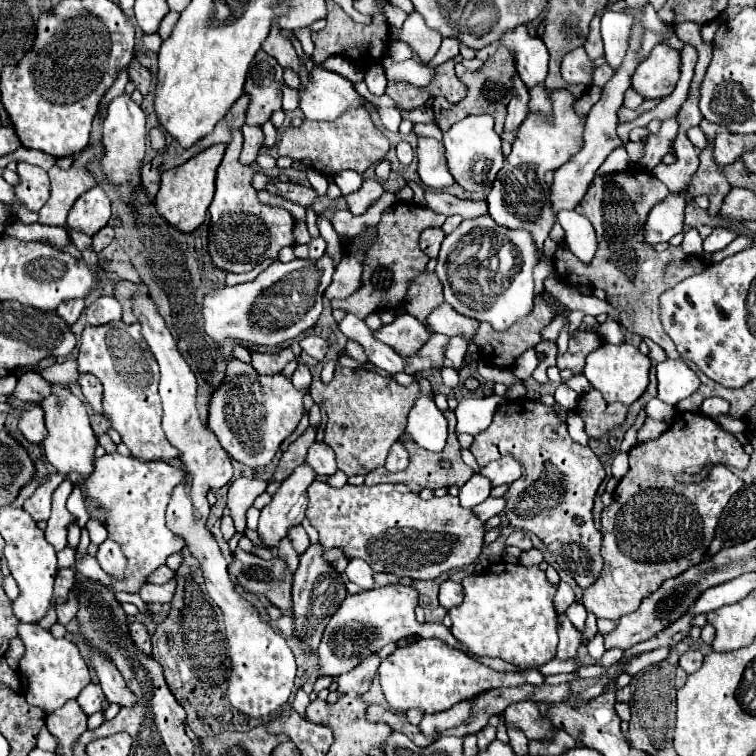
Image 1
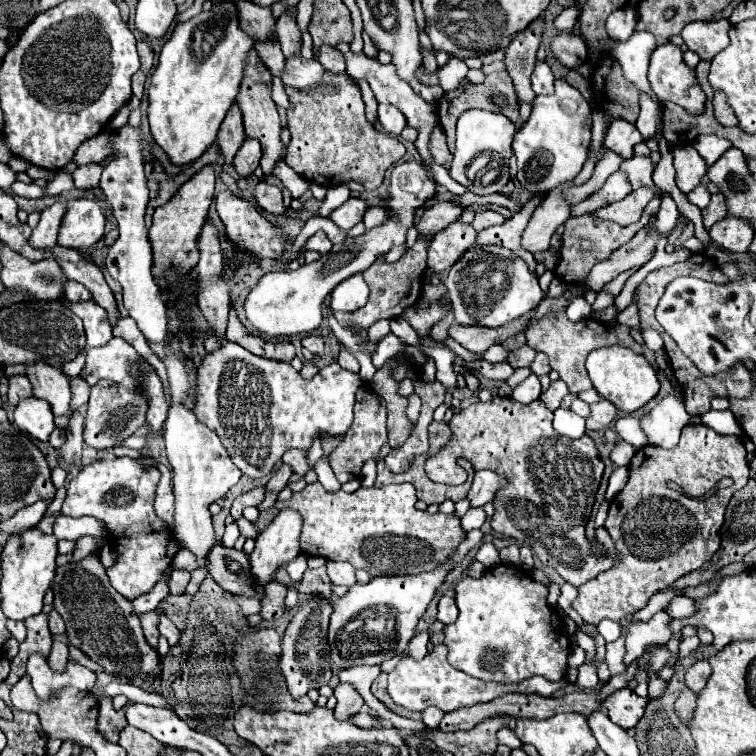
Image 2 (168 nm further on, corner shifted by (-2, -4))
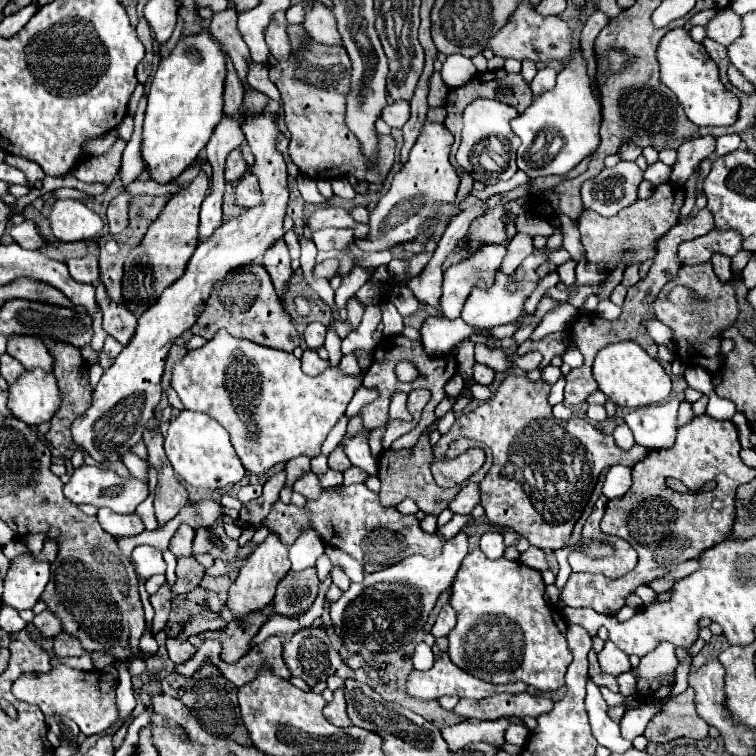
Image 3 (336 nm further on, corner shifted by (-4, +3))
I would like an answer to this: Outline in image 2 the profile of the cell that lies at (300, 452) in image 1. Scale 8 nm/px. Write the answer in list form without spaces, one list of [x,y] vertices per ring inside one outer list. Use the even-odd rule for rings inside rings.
[[[283,463],[281,467],[279,467],[279,471],[269,479],[269,483],[265,485],[265,499],[263,499],[263,503],[257,507],[259,511],[265,511],[265,509],[269,509],[269,507],[273,507],[275,505],[275,501],[277,501],[277,495],[279,495],[279,491],[287,485],[287,481],[289,481],[289,477],[293,475],[293,469],[287,465],[287,463]]]

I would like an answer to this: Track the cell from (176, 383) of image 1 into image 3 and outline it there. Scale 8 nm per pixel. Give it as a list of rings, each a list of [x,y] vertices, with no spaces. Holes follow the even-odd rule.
[[[183,410],[175,420],[171,420],[169,432],[165,438],[165,452],[175,472],[191,486],[197,486],[197,488],[217,490],[231,484],[231,480],[233,484],[237,484],[245,476],[245,468],[231,446],[227,430],[219,422],[199,412]]]

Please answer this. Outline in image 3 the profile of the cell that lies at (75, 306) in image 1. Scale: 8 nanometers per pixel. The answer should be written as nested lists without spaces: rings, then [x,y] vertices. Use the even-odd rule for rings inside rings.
[[[87,254],[83,258],[73,258],[67,262],[69,266],[69,272],[71,276],[77,280],[77,282],[83,282],[83,284],[97,284],[99,280],[99,266],[97,266],[97,258]]]

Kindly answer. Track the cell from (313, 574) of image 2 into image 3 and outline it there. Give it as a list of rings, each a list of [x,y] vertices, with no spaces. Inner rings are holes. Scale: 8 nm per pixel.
[[[307,568],[301,572],[289,570],[287,576],[279,582],[277,594],[273,600],[273,614],[297,618],[307,612],[317,598],[319,578],[315,568]]]

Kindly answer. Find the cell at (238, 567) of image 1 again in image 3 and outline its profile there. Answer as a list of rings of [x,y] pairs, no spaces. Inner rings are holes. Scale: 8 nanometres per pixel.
[[[215,522],[207,528],[197,528],[195,530],[195,540],[193,540],[193,554],[211,554],[215,560],[225,560],[233,562],[237,556],[239,544],[237,540],[227,538],[223,530],[223,522]]]

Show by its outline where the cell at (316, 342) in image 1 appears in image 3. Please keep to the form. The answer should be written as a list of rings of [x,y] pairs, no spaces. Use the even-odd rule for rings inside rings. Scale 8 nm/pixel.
[[[311,322],[311,324],[307,324],[303,338],[305,338],[305,342],[307,342],[307,346],[309,346],[311,350],[321,348],[323,342],[325,342],[325,326],[323,326],[321,322]]]

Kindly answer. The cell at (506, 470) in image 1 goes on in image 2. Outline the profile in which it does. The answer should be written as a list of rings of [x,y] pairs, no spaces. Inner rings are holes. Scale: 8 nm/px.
[[[477,471],[473,485],[467,493],[471,499],[471,507],[483,507],[485,503],[493,501],[495,493],[507,483],[507,477],[497,475],[495,471]]]

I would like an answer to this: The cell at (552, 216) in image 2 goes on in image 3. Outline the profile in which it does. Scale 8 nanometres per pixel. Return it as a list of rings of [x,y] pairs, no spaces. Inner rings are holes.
[[[517,234],[509,246],[507,246],[507,254],[499,266],[501,272],[507,272],[507,276],[511,276],[511,272],[515,272],[515,268],[533,252],[533,238],[527,234]]]

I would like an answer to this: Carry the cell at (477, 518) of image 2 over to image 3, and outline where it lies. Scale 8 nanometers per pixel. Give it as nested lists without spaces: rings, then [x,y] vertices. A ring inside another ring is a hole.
[[[453,516],[445,526],[437,528],[437,534],[441,536],[441,540],[451,540],[469,520],[471,520],[471,516]]]

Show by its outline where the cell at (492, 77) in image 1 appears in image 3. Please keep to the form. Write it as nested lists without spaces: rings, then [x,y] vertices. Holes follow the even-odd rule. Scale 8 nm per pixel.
[[[491,70],[491,72],[485,72],[485,74],[477,74],[471,82],[467,82],[465,86],[461,88],[453,88],[449,90],[449,96],[447,96],[447,118],[445,118],[445,126],[449,128],[449,132],[455,136],[455,146],[459,144],[459,138],[461,138],[461,128],[463,128],[463,110],[477,98],[493,98],[493,100],[499,100],[503,104],[509,104],[513,106],[519,114],[533,102],[533,94],[531,94],[531,88],[529,84],[523,80],[521,74],[507,74],[505,70]]]

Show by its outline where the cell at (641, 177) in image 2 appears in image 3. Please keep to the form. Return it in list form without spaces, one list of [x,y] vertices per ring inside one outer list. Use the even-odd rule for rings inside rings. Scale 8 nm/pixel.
[[[619,162],[613,168],[603,168],[595,178],[589,178],[581,186],[583,208],[595,210],[601,216],[615,216],[621,208],[631,206],[637,200],[637,188],[643,180],[643,172],[635,162]]]

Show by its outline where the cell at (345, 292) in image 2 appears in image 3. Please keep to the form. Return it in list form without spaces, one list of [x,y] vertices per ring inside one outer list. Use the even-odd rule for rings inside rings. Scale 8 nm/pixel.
[[[353,296],[353,298],[349,298],[349,302],[347,302],[347,312],[349,312],[349,316],[347,316],[347,320],[351,322],[351,326],[353,326],[353,330],[357,330],[357,326],[359,326],[359,322],[361,322],[361,316],[363,316],[363,310],[365,310],[365,306]]]

